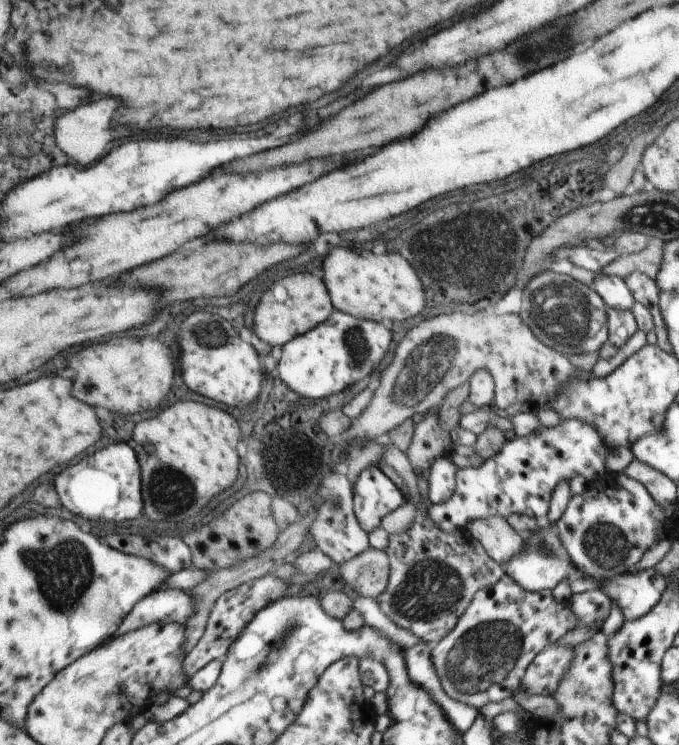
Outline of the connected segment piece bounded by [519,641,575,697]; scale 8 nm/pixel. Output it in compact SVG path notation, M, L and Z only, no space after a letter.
M559 641L549 644L529 663L519 685L529 694L551 697L571 666L574 655L575 651L569 645L559 644Z

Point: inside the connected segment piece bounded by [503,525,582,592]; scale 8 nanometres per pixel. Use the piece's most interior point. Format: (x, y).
(542, 563)

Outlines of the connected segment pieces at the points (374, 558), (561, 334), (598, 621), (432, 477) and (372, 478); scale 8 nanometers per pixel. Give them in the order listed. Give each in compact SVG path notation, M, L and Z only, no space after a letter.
M369 548L339 566L345 589L358 596L376 599L388 586L391 565L384 551Z
M543 271L528 280L521 290L520 320L533 335L554 351L565 354L591 354L607 340L608 318L603 300L569 275Z
M596 588L572 594L567 603L577 615L577 627L587 626L597 631L609 615L611 600Z
M439 456L432 462L426 476L426 500L431 506L441 504L455 494L457 470L444 456Z
M365 468L352 484L352 508L364 532L371 533L380 527L381 520L400 505L405 498L378 468Z

